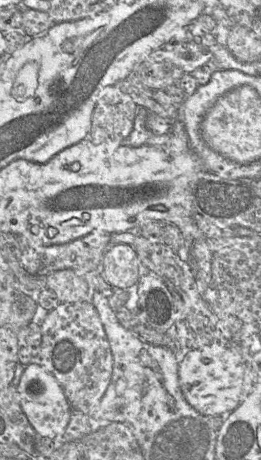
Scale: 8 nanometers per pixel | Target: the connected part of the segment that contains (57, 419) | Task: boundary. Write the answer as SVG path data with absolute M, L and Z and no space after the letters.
M28 364L20 378L17 391L23 412L42 438L55 439L64 433L73 411L61 385L49 372L41 365Z

